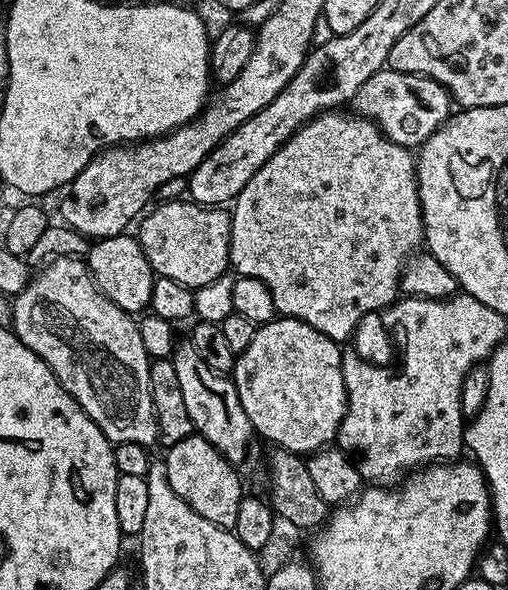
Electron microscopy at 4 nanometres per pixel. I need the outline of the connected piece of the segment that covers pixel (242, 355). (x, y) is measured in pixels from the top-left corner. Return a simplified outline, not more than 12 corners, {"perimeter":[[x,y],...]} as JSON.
{"perimeter":[[300,319],[256,326],[233,372],[256,436],[336,442],[344,352]]}

